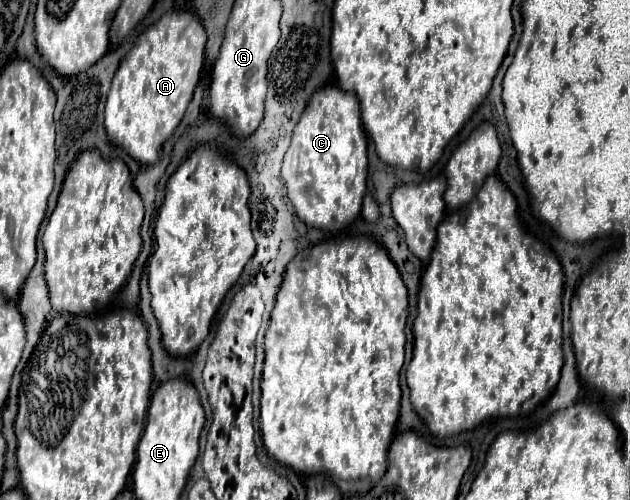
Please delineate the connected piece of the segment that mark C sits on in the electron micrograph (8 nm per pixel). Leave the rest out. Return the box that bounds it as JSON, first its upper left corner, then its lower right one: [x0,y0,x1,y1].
[281,86,367,232]

